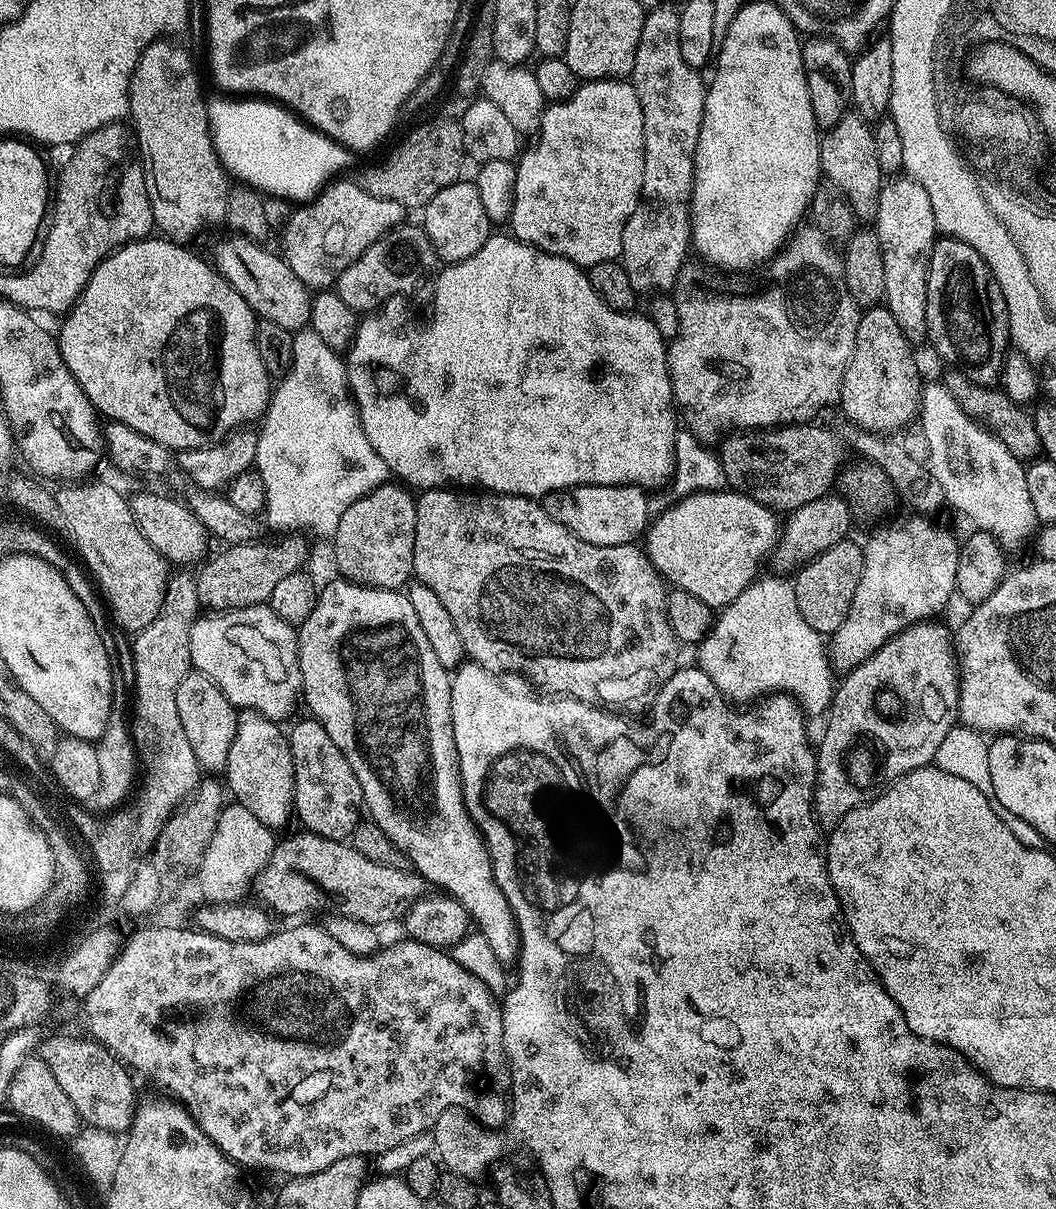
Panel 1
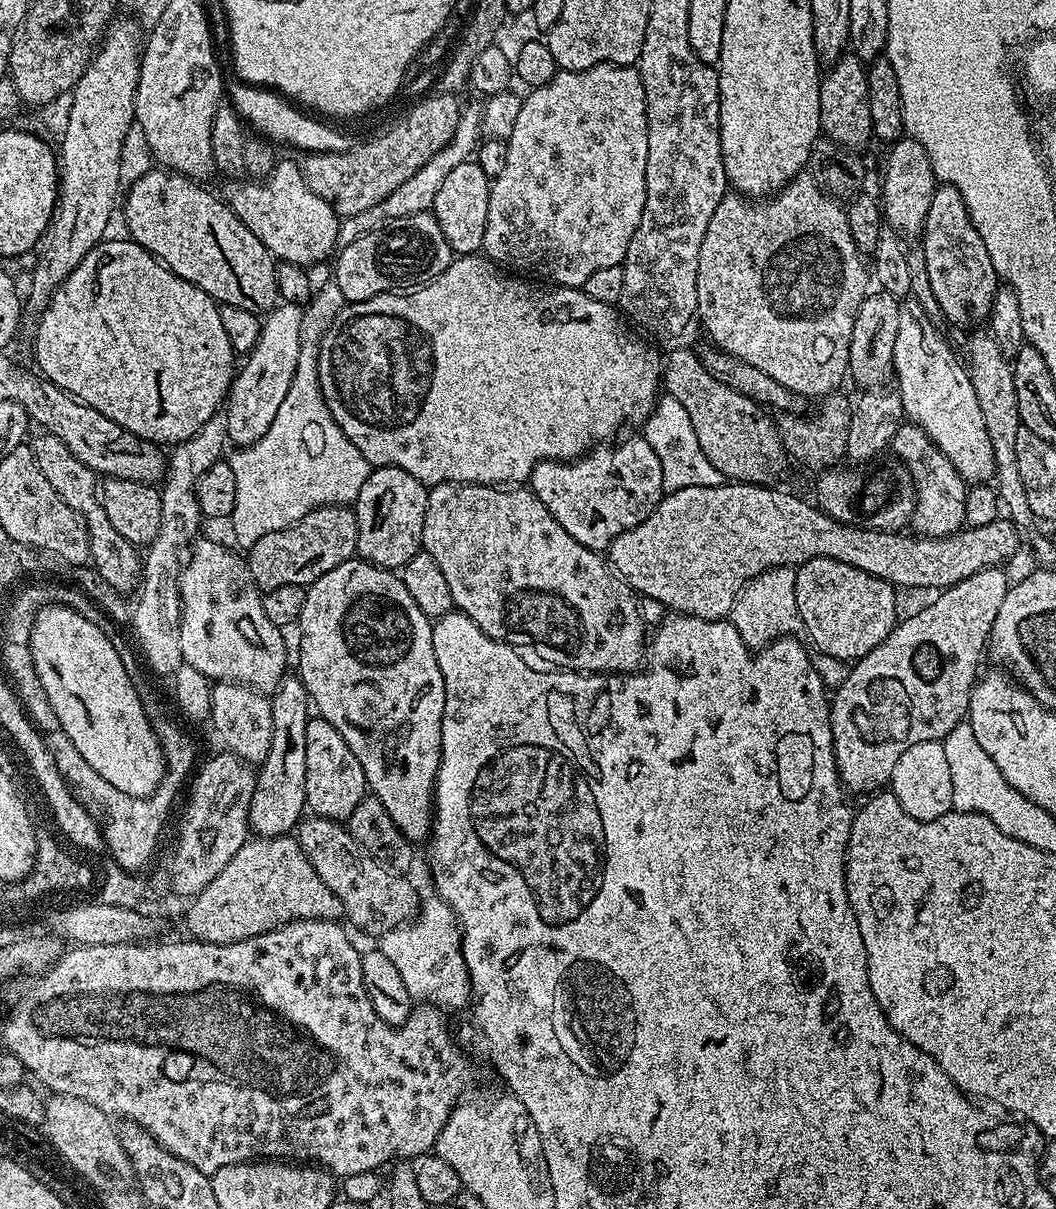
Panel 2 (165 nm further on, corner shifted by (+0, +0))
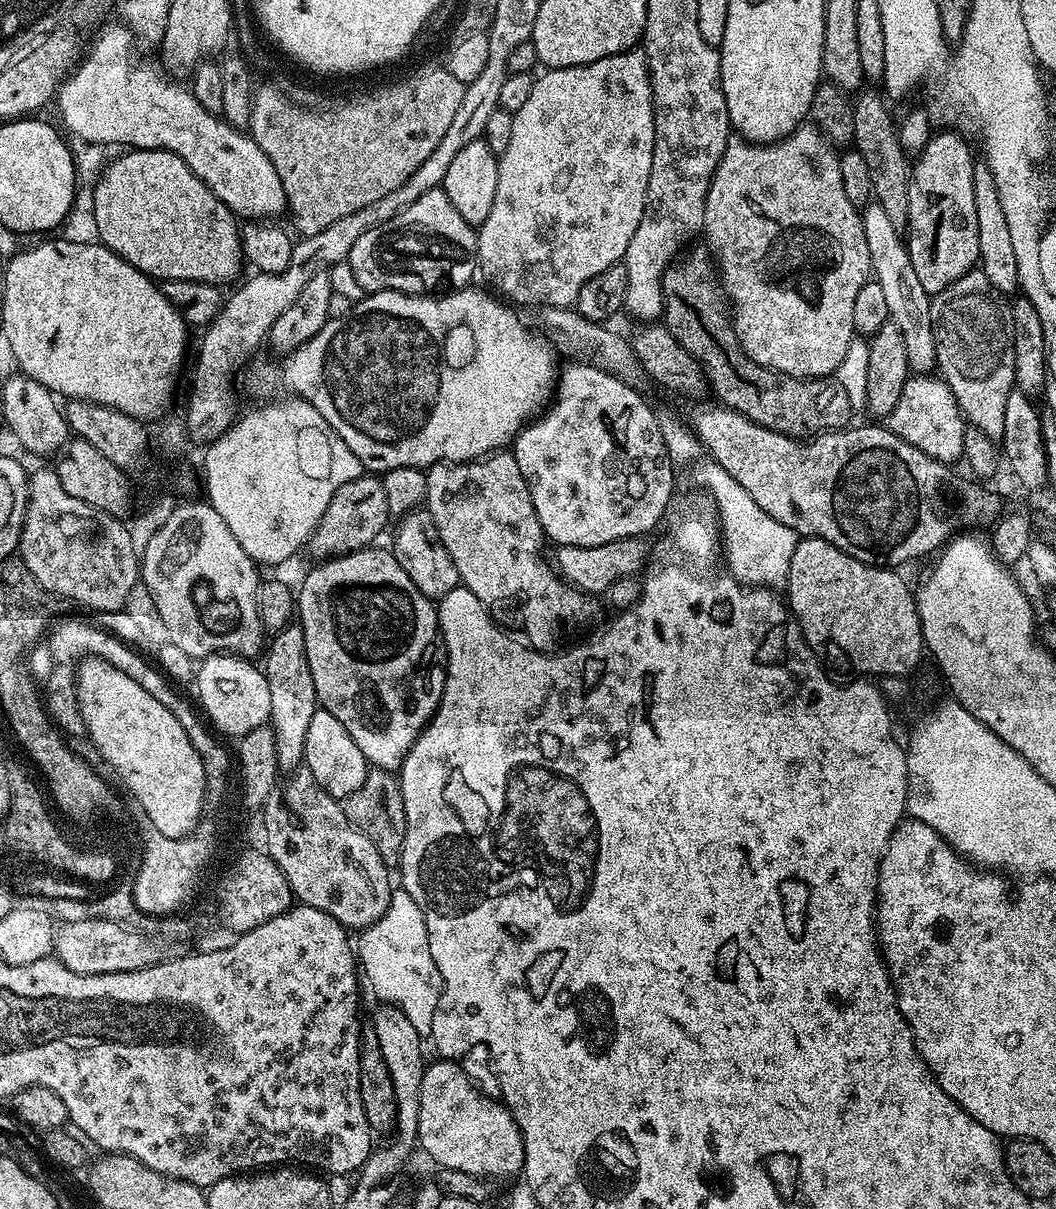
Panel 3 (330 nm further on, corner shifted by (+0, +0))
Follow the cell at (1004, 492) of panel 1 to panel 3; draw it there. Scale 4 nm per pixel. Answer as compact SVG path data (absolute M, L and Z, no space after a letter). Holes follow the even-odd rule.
M869 202L864 205L860 221L862 230L866 234L866 250L870 250L872 276L878 282L878 286L882 286L891 323L895 324L902 334L908 367L916 374L931 373L936 368L936 347L930 318L932 302L930 294L922 290L922 282L918 282L918 274L914 274L908 245L902 234L894 230L894 224L890 222L886 210L882 210L880 204Z

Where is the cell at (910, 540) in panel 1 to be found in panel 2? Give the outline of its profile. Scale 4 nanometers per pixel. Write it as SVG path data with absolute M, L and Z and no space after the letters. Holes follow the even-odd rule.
M905 422L894 434L890 452L895 459L904 465L910 474L912 484L916 488L916 508L912 512L911 527L922 536L952 536L965 527L966 498L968 488L966 482L954 470L954 464L917 424Z

